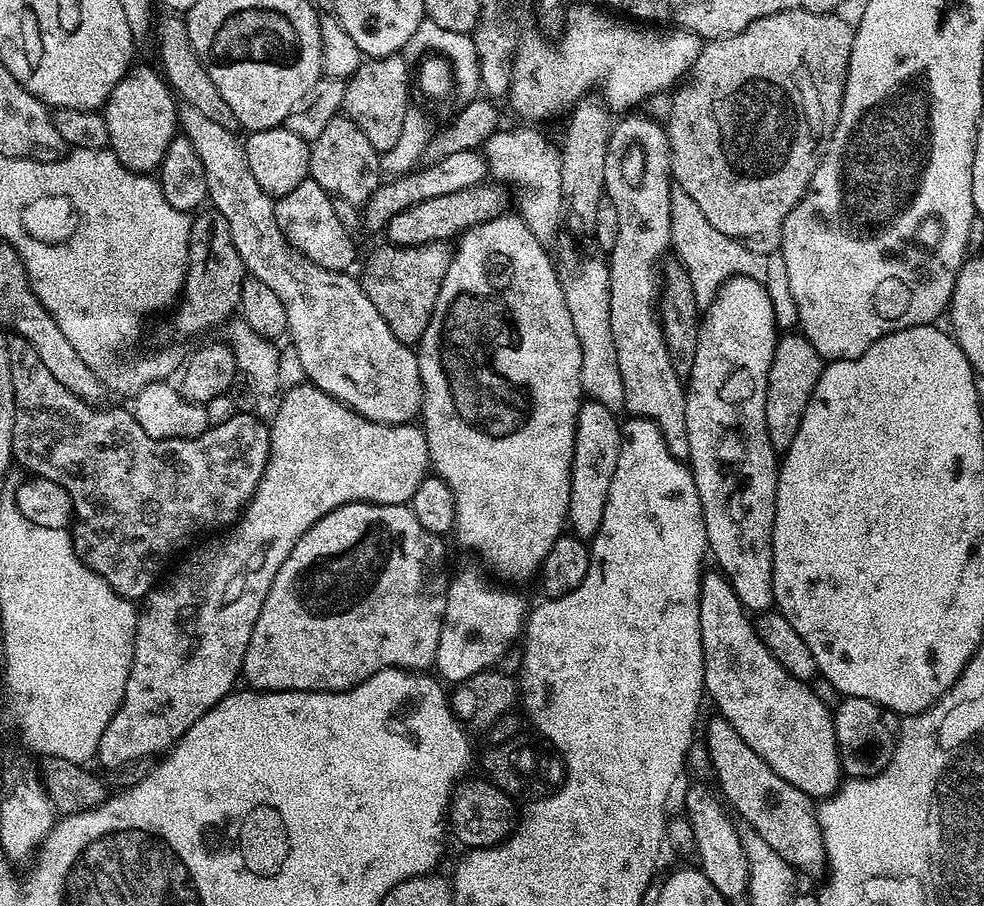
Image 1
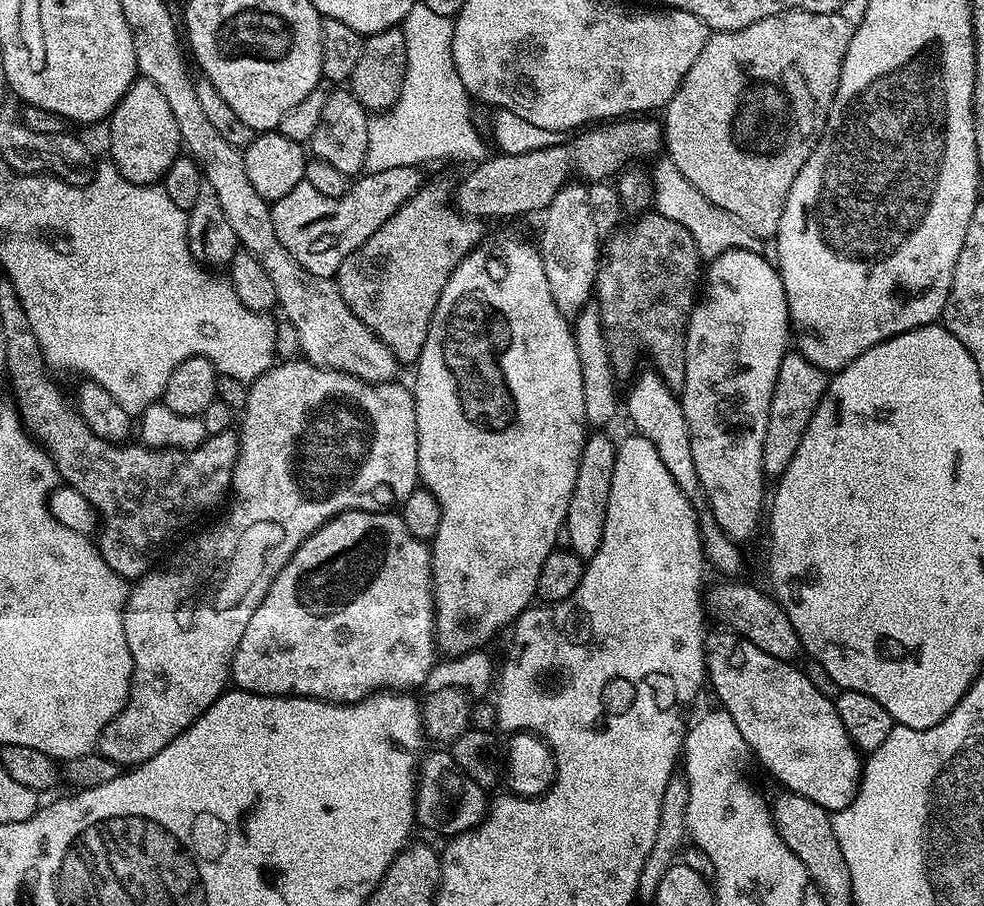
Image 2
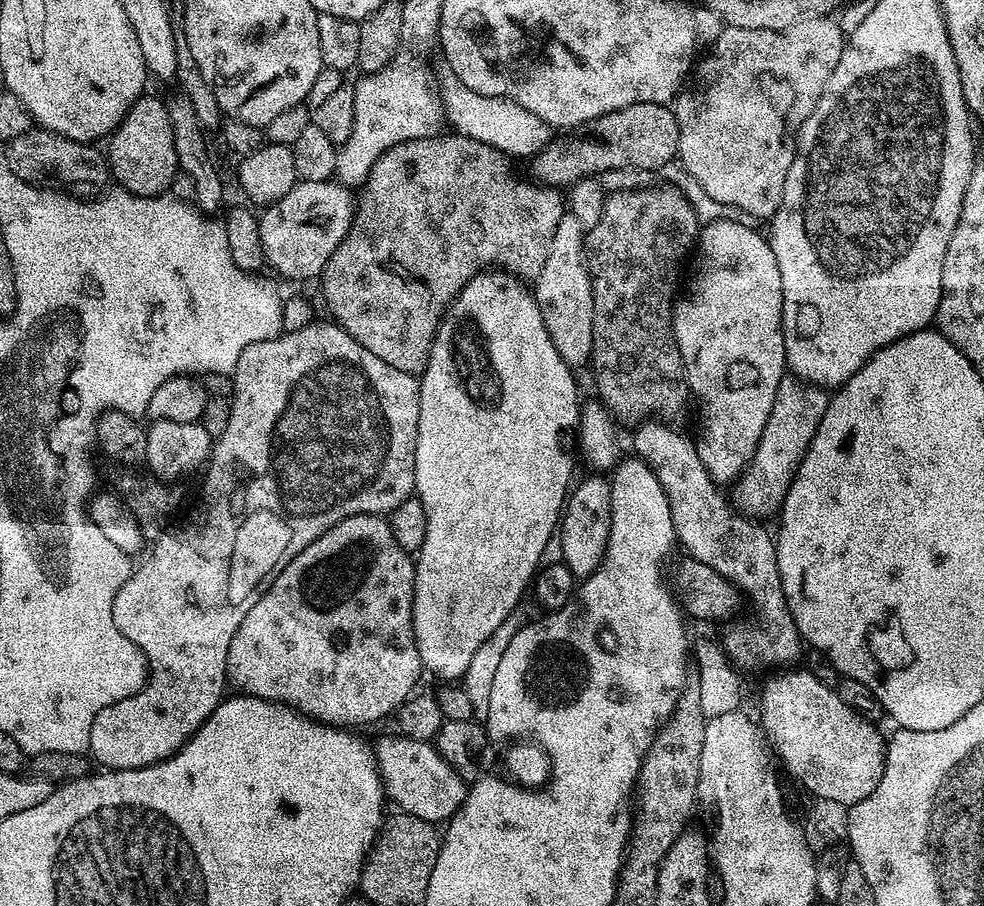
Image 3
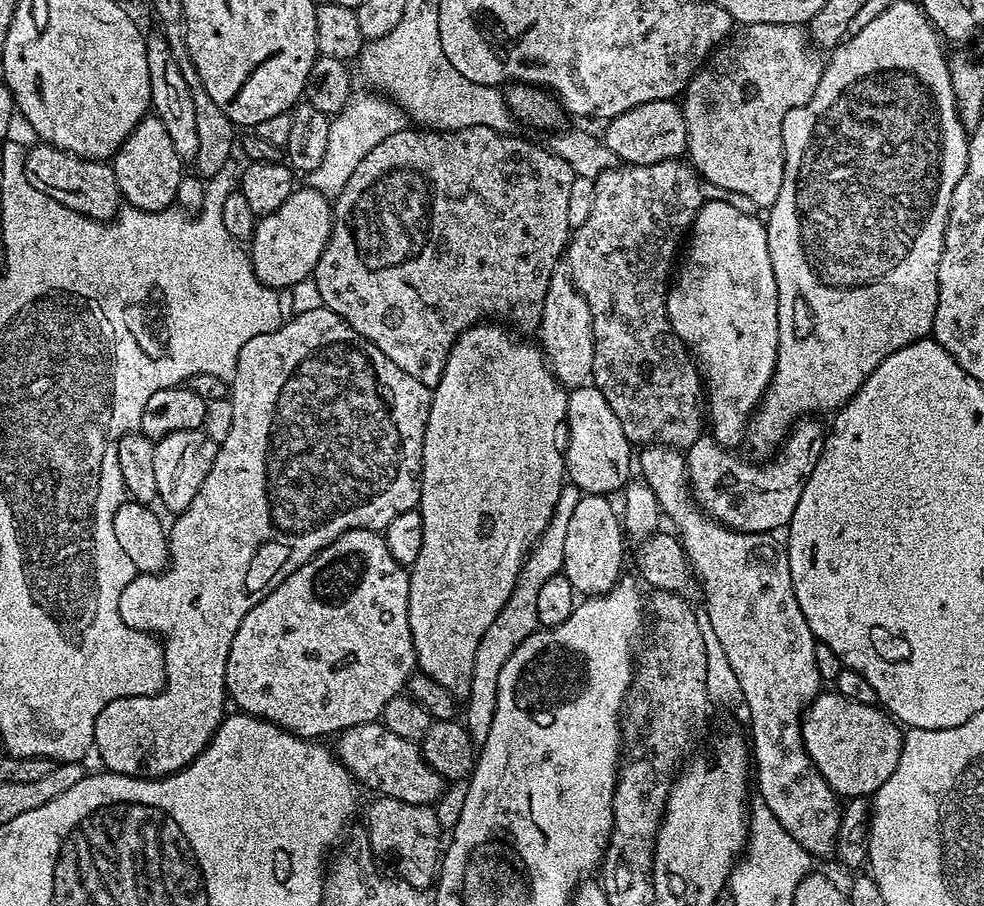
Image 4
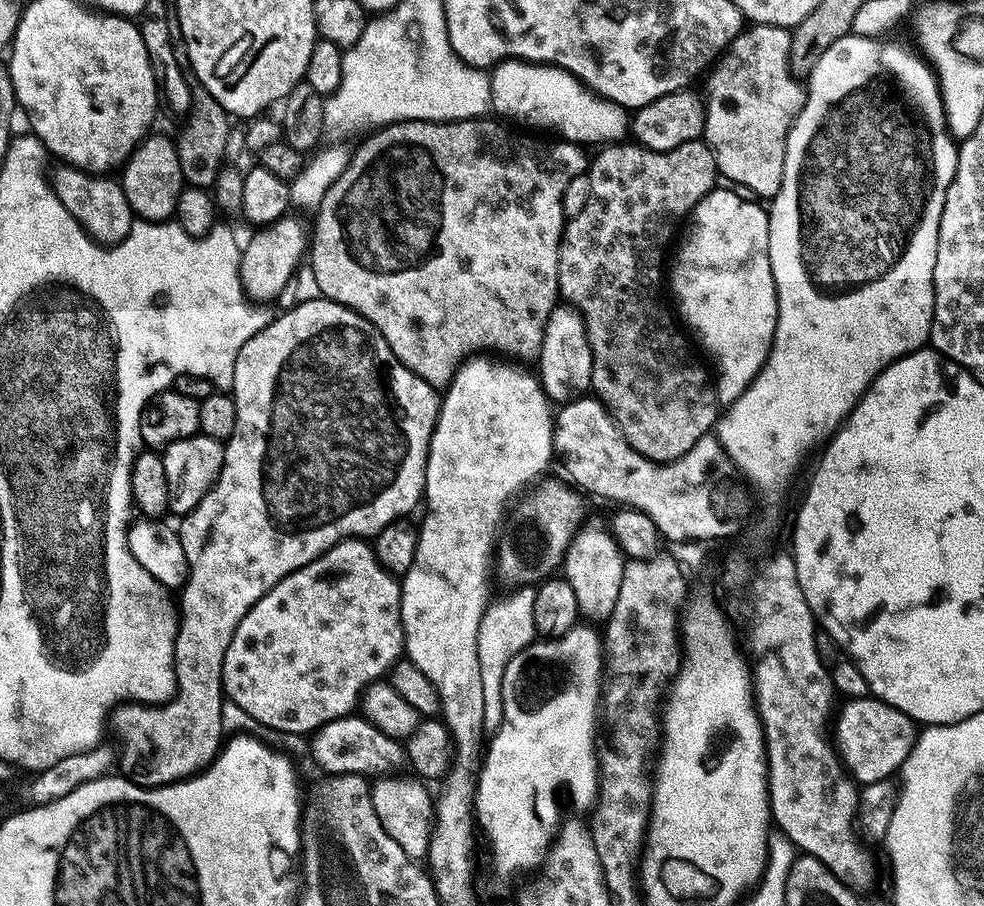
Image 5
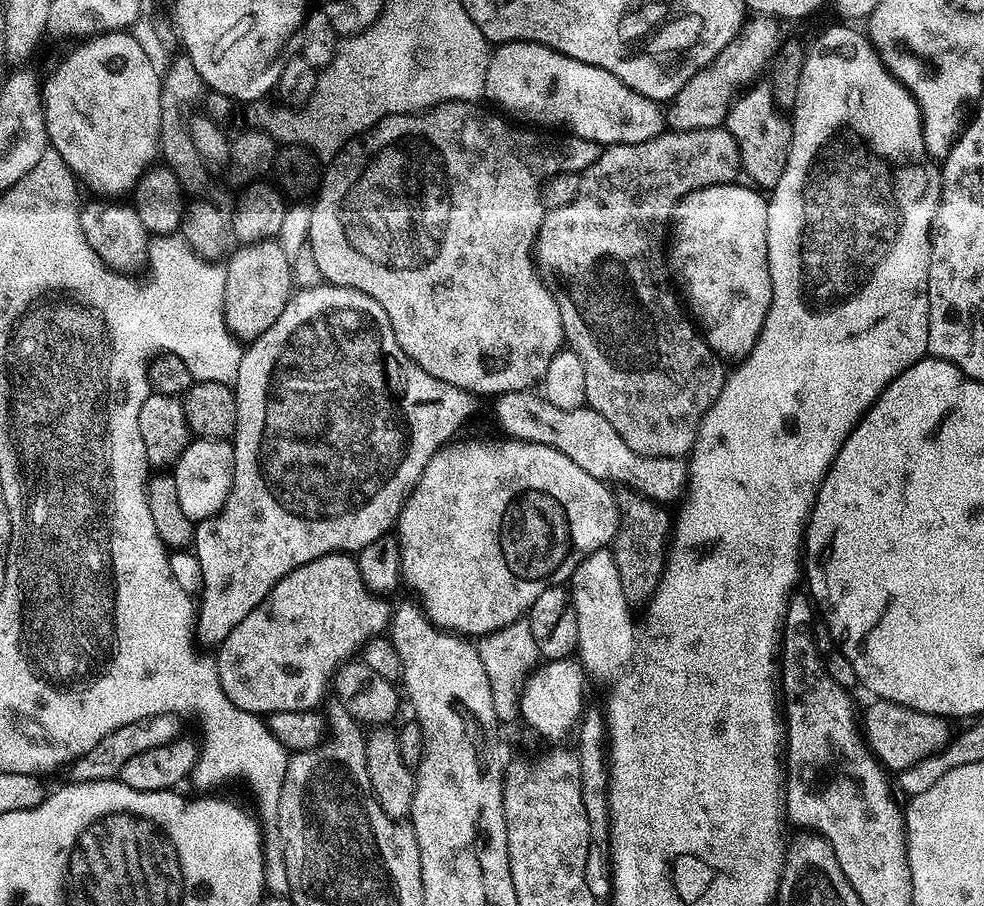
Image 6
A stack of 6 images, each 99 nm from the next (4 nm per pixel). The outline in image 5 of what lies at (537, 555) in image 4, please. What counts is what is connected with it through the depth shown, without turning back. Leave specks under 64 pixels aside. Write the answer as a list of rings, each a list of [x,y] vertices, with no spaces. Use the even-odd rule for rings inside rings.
[[[522,586],[515,589],[514,594],[498,602],[493,601],[484,611],[478,626],[478,666],[481,671],[484,728],[493,732],[500,728],[502,722],[502,676],[510,658],[528,647],[536,638],[534,626],[534,598],[536,591],[533,587]]]

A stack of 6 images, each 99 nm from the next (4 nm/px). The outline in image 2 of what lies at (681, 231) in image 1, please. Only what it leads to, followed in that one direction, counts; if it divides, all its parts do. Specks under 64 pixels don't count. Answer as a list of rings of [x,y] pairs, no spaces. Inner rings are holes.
[[[667,158],[661,160],[654,170],[652,169],[653,207],[660,216],[678,222],[690,231],[703,259],[716,259],[730,248],[761,251],[763,241],[759,237],[753,235],[739,220],[733,219],[720,207],[714,206],[700,190],[695,190],[672,160]]]

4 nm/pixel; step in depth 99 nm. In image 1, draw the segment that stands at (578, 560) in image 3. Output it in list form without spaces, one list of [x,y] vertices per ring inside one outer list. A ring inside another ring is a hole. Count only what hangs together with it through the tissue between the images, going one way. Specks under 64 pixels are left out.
[[[585,399],[576,419],[574,458],[570,474],[570,506],[566,521],[571,535],[578,536],[585,542],[591,541],[602,526],[602,514],[610,494],[610,482],[614,482],[614,470],[618,466],[621,439],[622,424],[617,413],[606,410],[602,402]]]

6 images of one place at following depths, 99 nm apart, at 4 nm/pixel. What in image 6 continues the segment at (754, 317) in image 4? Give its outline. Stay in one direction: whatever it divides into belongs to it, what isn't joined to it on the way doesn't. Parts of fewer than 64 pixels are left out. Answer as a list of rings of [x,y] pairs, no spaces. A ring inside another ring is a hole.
[[[733,182],[727,186],[706,186],[686,194],[684,201],[676,207],[670,228],[670,247],[666,252],[671,279],[678,288],[680,283],[683,299],[692,303],[693,313],[697,312],[694,320],[704,341],[721,358],[751,355],[764,329],[764,321],[760,318],[711,320],[712,300],[768,302],[772,298],[766,238],[768,200],[752,196],[753,189],[748,188],[743,188],[740,182]]]

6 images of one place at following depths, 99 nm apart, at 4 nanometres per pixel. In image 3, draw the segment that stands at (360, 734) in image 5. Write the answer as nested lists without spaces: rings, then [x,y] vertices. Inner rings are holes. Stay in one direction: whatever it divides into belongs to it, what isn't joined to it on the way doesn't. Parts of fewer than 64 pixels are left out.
[[[399,734],[380,736],[374,743],[374,755],[384,795],[391,803],[393,800],[397,804],[395,807],[399,811],[439,825],[451,820],[464,805],[469,785],[457,772],[450,770],[448,763],[438,754],[435,743]]]

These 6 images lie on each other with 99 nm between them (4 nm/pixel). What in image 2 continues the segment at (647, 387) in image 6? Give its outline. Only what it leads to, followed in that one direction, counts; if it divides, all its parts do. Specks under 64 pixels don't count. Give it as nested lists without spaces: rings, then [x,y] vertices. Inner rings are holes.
[[[655,210],[645,211],[637,216],[640,217],[628,229],[625,227],[613,232],[607,241],[602,252],[600,269],[596,271],[594,300],[600,309],[613,372],[635,373],[636,359],[641,352],[644,356],[652,356],[651,367],[670,387],[680,390],[683,389],[686,378],[688,316],[698,299],[698,285],[702,280],[702,257],[685,226],[660,216]]]

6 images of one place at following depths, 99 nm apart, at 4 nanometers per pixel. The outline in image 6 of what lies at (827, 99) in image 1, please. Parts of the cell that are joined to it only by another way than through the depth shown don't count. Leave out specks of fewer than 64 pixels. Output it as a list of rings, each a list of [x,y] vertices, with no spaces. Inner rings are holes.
[[[749,87],[748,93],[737,95],[728,105],[728,132],[736,139],[740,151],[741,169],[753,180],[753,185],[761,184],[765,190],[776,187],[786,170],[786,158],[792,141],[792,125],[787,115],[780,116],[781,109],[772,98],[771,87]]]

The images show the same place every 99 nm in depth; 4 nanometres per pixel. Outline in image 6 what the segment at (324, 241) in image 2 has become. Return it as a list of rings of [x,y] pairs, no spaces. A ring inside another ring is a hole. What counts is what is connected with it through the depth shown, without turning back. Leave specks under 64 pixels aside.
[[[279,239],[240,244],[227,257],[224,320],[228,330],[241,342],[258,339],[274,322],[294,295],[294,266],[286,258],[286,250]]]

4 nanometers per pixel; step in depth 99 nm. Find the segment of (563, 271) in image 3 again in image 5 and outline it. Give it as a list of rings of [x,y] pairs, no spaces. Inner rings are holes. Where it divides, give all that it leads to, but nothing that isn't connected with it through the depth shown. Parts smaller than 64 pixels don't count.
[[[558,306],[550,314],[544,331],[544,341],[540,347],[539,364],[540,386],[548,395],[549,401],[557,405],[563,406],[570,400],[581,399],[591,389],[592,351],[586,334],[586,326],[576,309]]]

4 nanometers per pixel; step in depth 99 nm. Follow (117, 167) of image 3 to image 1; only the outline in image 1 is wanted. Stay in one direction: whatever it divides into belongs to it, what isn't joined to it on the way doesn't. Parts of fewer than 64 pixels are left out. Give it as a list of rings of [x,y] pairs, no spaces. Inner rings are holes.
[[[137,63],[129,68],[104,103],[102,115],[108,131],[108,148],[132,172],[152,174],[178,134],[178,100],[168,81],[155,67]]]

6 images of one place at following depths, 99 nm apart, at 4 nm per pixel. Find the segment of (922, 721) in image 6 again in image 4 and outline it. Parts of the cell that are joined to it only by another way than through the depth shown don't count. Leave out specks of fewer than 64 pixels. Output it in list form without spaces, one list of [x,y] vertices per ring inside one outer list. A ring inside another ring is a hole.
[[[835,690],[821,691],[802,717],[804,751],[840,798],[871,797],[894,774],[905,733],[883,707],[854,702]]]

